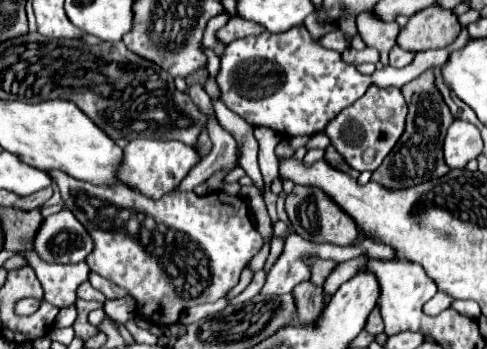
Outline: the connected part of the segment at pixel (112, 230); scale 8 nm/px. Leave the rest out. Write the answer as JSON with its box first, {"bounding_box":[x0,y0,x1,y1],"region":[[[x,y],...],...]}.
{"bounding_box":[48,170,262,326],"region":[[[48,170],[48,174],[58,184],[64,206],[78,218],[96,244],[94,252],[86,260],[90,270],[128,290],[130,296],[136,298],[138,312],[142,308],[140,316],[152,318],[152,322],[160,326],[178,322],[180,312],[196,304],[224,298],[226,292],[238,284],[242,268],[248,264],[248,260],[252,260],[252,256],[256,256],[262,248],[262,236],[252,224],[248,206],[240,196],[230,196],[222,190],[198,196],[194,192],[182,192],[176,188],[160,200],[148,200],[140,192],[122,184],[96,186],[76,180],[60,170]]]}

